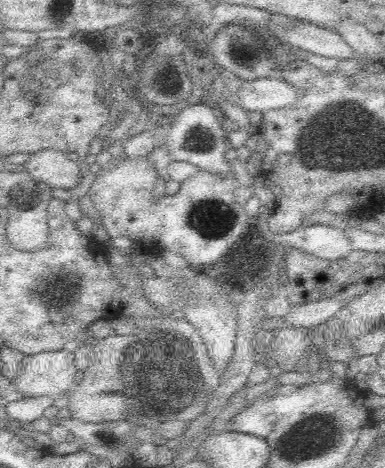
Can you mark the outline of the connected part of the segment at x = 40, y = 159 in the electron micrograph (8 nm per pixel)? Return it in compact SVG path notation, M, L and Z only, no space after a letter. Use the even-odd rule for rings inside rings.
M53 149L40 150L30 156L22 166L35 181L44 183L50 188L74 189L81 182L85 171L81 170L82 160L71 161L66 153Z

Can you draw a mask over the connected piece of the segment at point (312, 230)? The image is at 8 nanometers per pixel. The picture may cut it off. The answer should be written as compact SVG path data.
M312 224L306 228L298 226L288 236L290 236L288 244L308 250L325 259L341 259L352 250L348 238L342 234L342 230L324 226L324 224Z

